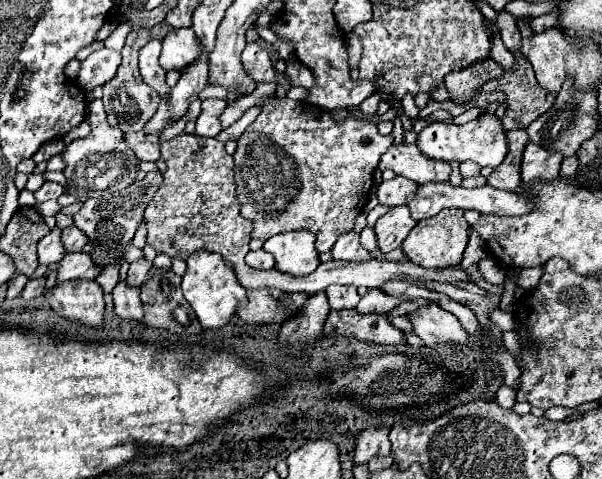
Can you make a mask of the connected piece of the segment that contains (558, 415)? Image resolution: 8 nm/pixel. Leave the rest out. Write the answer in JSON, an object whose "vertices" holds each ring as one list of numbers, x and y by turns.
{"vertices":[[555,406,549,408,543,416,549,418,549,420,553,420,553,422,563,422,565,418,569,418,569,416,573,416,573,414,579,414,579,412,577,412,575,408,571,410,571,408,568,407]]}

